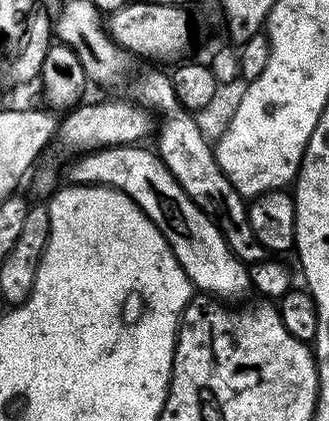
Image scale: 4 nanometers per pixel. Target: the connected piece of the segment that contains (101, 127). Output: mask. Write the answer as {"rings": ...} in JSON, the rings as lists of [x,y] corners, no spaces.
{"rings":[[[115,100],[113,102],[80,103],[71,108],[58,123],[55,146],[77,156],[84,152],[99,148],[111,148],[113,145],[140,143],[150,131],[156,129],[157,122],[152,111],[139,104],[129,101]]]}

